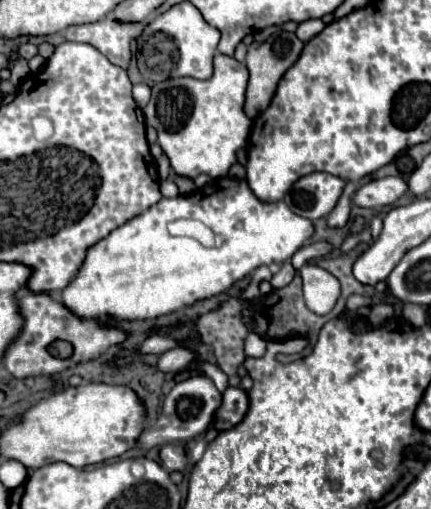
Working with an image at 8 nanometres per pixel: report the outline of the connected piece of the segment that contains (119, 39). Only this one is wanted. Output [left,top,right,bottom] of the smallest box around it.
[65,17,145,69]

